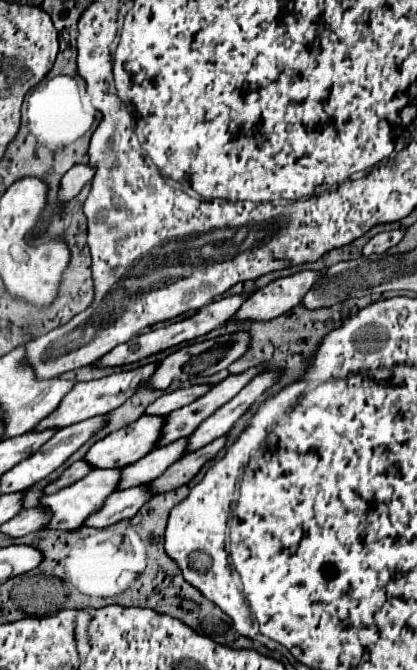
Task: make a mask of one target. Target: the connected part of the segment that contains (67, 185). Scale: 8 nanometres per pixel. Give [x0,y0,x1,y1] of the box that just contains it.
[59,162,95,202]

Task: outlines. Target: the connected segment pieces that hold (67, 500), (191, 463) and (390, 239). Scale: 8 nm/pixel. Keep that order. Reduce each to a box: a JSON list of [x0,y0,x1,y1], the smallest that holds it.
[[41,468,123,530],[151,436,227,492],[363,230,395,256]]

